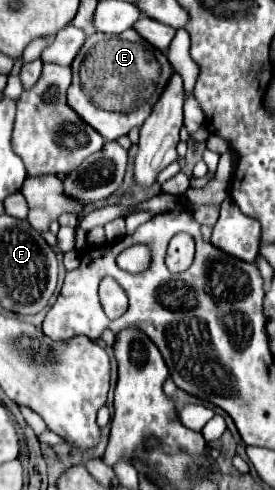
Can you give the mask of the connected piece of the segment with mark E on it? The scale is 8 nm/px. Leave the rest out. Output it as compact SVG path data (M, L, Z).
M134 31L122 35L96 33L88 37L70 67L72 85L68 87L66 101L106 141L126 135L132 127L140 127L172 75L168 57L144 43Z

